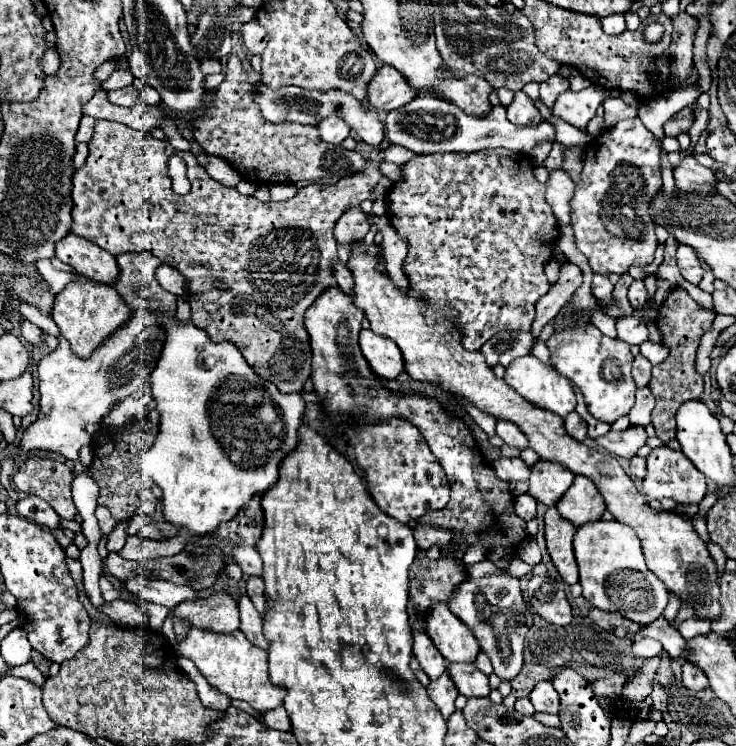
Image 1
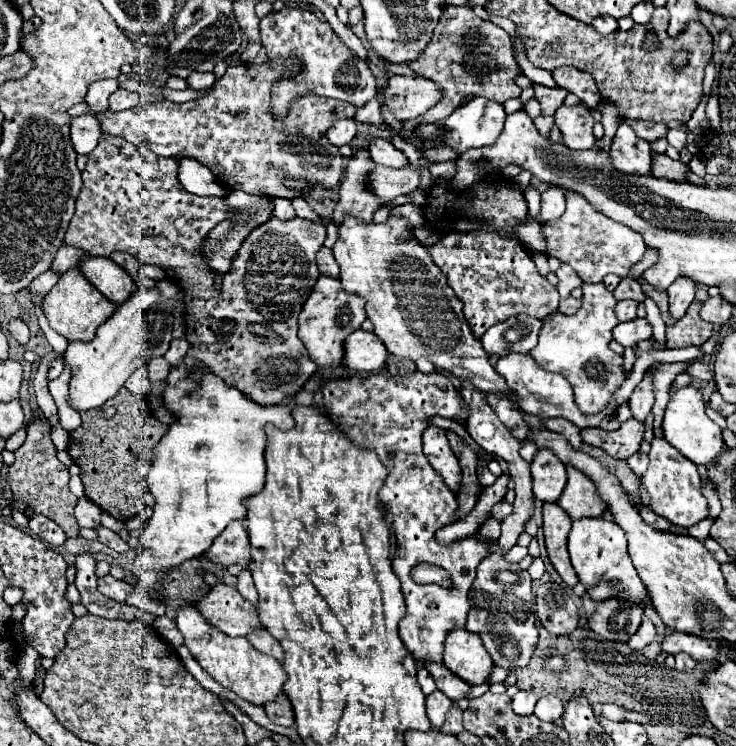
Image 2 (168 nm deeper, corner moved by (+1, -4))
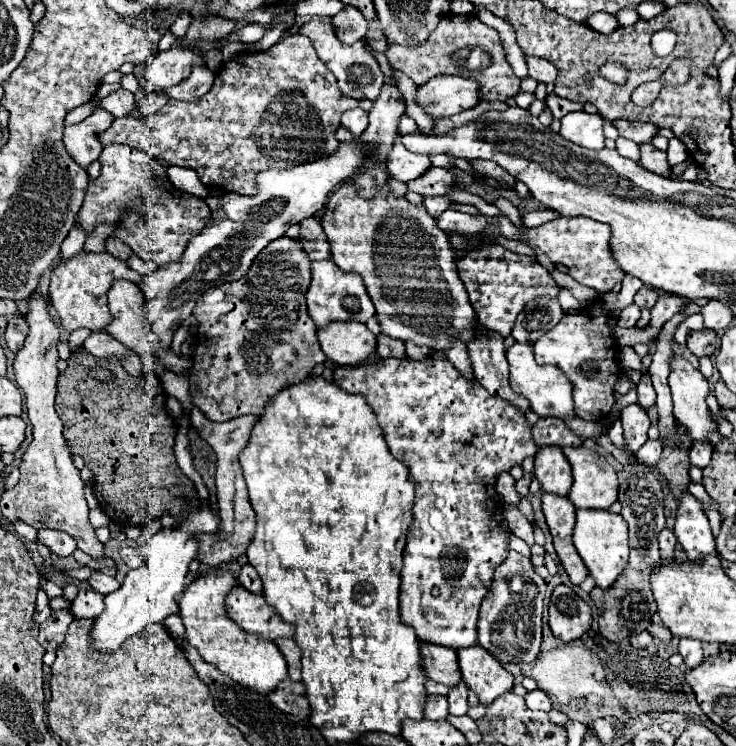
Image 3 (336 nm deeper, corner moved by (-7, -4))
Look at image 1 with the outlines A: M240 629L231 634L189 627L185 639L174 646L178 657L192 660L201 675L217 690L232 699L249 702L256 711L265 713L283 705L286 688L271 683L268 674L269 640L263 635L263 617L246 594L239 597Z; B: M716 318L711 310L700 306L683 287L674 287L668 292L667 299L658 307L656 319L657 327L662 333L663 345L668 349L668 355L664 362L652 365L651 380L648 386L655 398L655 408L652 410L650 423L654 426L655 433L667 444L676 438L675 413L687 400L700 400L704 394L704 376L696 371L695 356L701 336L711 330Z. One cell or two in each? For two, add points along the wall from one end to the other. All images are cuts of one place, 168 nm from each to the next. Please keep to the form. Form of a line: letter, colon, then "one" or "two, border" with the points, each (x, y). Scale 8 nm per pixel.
A: two, border (239, 629), (256, 646), (267, 651)
B: one

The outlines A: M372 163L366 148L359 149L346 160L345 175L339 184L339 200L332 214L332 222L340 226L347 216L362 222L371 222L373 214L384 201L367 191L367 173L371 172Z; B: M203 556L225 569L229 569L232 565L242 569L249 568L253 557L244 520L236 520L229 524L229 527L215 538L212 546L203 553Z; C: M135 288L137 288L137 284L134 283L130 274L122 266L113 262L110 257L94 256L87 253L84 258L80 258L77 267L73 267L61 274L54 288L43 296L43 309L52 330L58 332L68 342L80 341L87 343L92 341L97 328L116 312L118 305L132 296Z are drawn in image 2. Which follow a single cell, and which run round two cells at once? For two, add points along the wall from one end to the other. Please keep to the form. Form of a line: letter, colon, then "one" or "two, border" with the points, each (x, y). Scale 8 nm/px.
A: one
B: one
C: two, border (76, 267), (101, 293), (117, 305)

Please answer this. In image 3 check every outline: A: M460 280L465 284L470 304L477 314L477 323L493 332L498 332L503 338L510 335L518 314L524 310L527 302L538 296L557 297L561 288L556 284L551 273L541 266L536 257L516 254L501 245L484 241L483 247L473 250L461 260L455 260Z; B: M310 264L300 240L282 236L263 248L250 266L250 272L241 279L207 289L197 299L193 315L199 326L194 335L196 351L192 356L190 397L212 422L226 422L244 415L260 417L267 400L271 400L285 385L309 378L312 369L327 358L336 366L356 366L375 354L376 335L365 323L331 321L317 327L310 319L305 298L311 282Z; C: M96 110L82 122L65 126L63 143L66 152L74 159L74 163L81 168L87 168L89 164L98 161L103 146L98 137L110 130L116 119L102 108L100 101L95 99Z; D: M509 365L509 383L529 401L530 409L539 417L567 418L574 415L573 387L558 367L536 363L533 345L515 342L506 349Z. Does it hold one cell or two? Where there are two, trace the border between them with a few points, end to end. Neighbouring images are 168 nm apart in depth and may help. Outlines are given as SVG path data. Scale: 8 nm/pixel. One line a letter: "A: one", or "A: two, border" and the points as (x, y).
A: one
B: two, border (317, 327), (315, 335), (321, 352), (326, 358)
C: one
D: one

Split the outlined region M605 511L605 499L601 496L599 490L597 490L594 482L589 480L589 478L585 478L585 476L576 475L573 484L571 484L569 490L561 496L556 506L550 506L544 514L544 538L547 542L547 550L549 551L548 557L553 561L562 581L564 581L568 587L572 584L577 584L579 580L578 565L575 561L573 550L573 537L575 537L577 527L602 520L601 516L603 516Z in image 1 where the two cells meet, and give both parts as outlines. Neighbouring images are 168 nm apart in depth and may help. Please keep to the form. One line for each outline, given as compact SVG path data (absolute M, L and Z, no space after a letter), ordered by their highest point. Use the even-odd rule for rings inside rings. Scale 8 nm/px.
M576 475L569 490L556 504L559 515L578 527L583 524L602 520L606 511L605 499L597 486L585 476Z
M550 506L545 512L544 529L548 557L553 561L562 581L569 587L579 580L578 565L573 550L573 537L577 527L559 515L556 506Z

